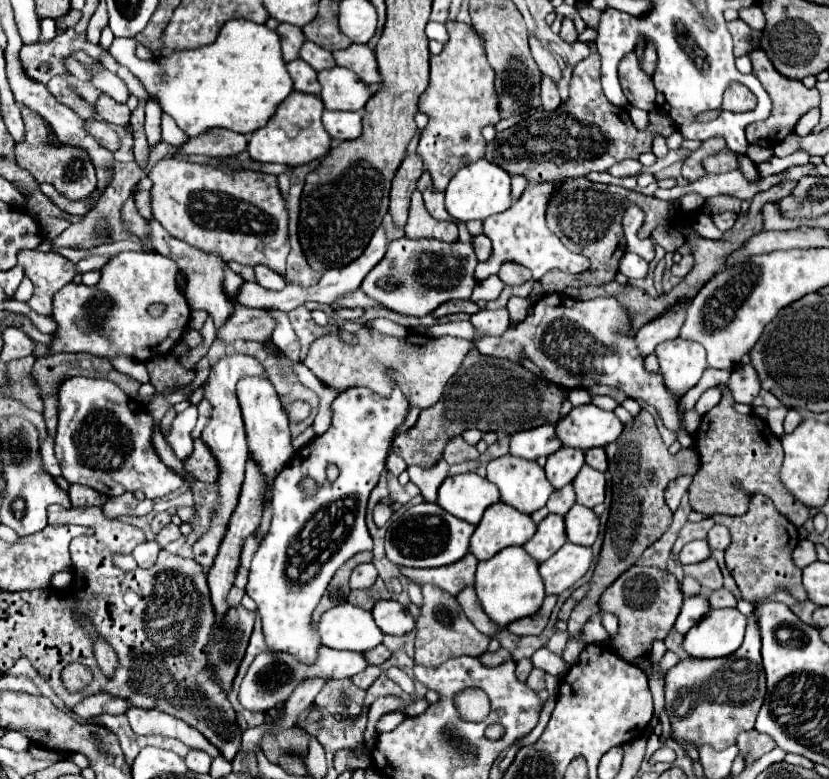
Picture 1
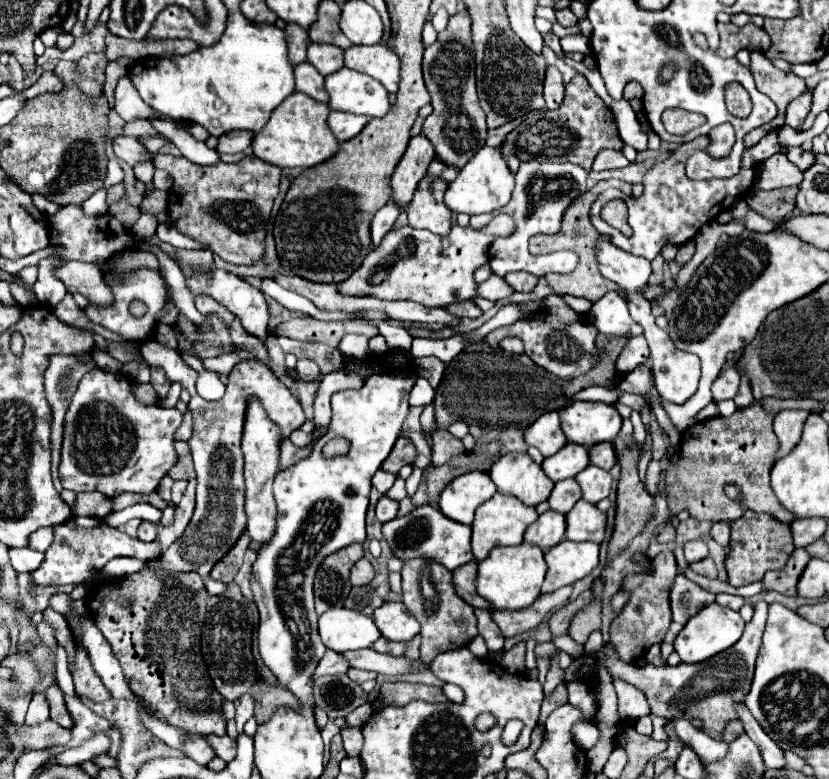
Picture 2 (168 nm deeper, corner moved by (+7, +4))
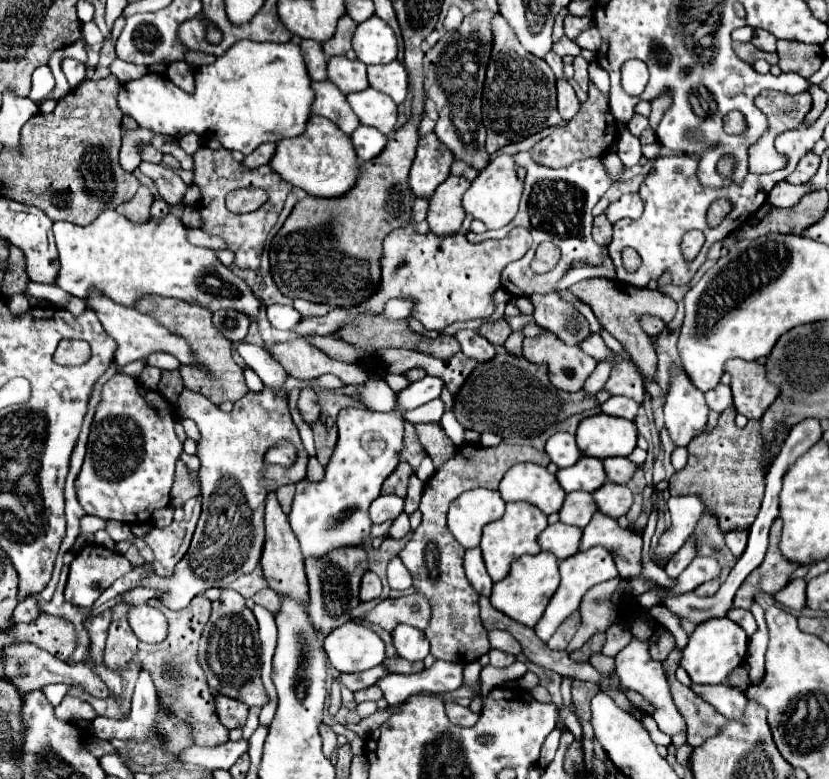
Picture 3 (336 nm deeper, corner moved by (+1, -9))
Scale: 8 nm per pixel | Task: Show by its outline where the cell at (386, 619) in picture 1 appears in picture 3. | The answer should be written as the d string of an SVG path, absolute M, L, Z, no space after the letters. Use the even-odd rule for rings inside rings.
M397 625L391 633L393 645L397 649L397 655L407 661L423 661L429 653L429 641L423 631L411 627L411 625Z

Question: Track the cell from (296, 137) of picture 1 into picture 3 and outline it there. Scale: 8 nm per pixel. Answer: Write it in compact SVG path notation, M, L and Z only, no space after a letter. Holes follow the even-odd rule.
M311 115L301 135L287 137L277 143L275 155L269 165L287 183L301 187L309 195L317 197L339 197L341 193L347 193L359 175L359 161L349 135L345 135L335 123L321 115Z

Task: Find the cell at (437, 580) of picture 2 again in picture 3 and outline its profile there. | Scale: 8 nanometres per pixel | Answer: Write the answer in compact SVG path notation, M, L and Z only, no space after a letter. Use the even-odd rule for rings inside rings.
M465 443L463 447L459 447L455 457L449 463L445 463L441 469L437 469L433 477L425 483L425 491L419 503L423 521L415 529L411 541L405 545L399 557L413 577L415 593L427 597L431 605L431 619L425 629L425 635L431 643L431 655L435 659L453 661L453 663L471 663L491 649L487 631L483 629L479 619L479 605L477 605L479 595L469 585L465 571L461 569L461 557L465 553L465 547L459 545L447 529L449 503L455 497L459 497L463 491L469 491L473 487L497 489L505 471L521 461L531 461L545 467L549 463L549 457L543 451L523 445L481 447Z

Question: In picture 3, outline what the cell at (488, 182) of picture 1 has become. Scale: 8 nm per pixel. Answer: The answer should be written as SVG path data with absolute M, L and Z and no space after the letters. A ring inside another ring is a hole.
M505 153L496 155L491 159L491 163L473 179L471 187L463 195L463 209L469 213L473 219L479 219L487 225L487 229L499 229L507 225L519 207L519 199L523 193L523 181L519 181L515 173L515 156L516 153Z

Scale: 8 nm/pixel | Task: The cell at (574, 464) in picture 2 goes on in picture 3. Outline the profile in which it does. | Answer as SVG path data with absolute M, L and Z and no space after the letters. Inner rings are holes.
M581 457L575 465L559 469L555 477L567 493L569 491L589 491L591 493L607 481L607 475L603 471L603 461L593 459L593 457Z

